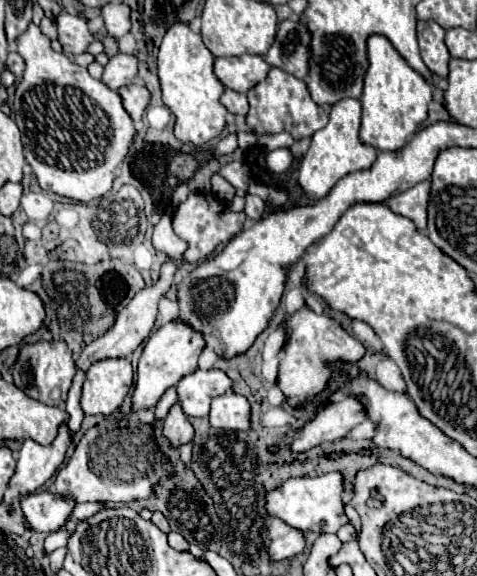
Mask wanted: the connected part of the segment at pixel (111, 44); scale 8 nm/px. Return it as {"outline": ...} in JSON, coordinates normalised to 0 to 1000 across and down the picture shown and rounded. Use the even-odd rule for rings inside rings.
{"outline":[[[220,50],[203,54],[199,61],[203,61],[203,68],[212,68],[212,71],[216,71],[216,78],[220,78],[220,92],[224,92],[229,99],[237,99],[237,95],[245,95],[245,92],[249,92],[245,68],[241,68],[241,64],[233,64],[233,61],[229,61]]]}

